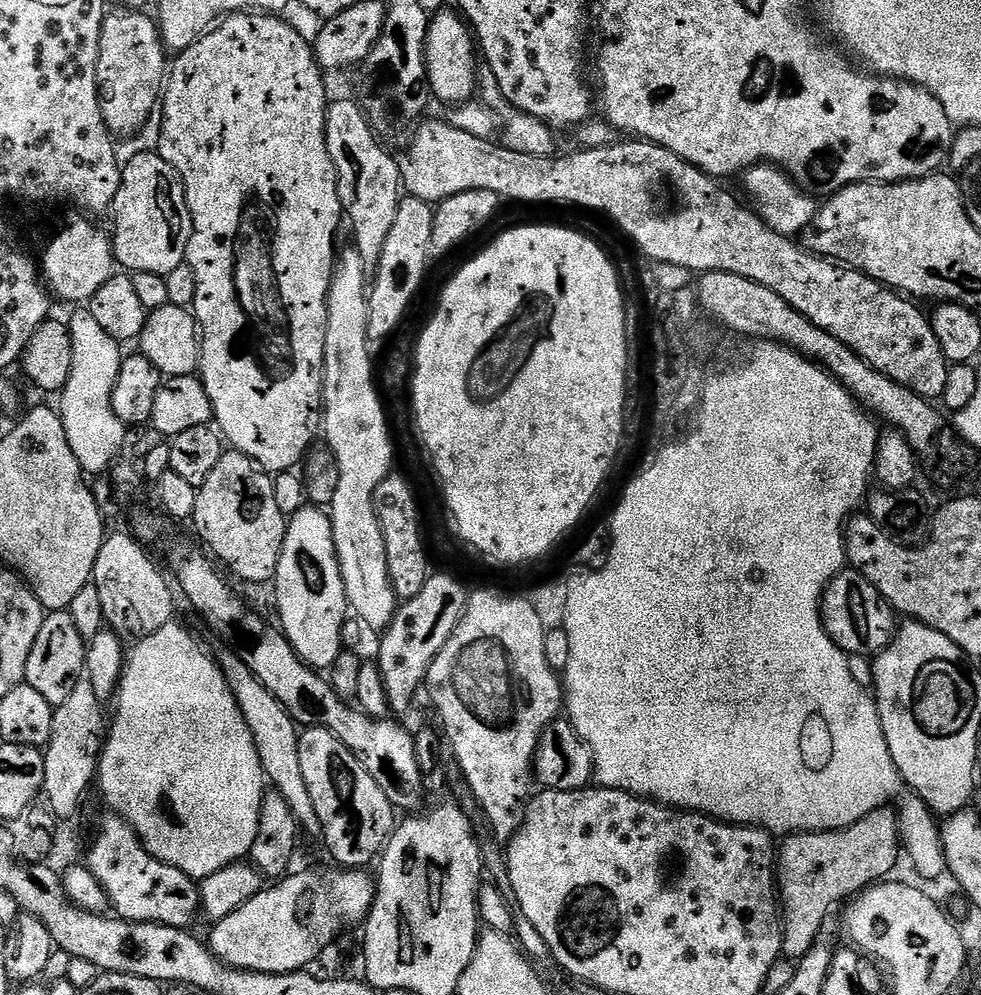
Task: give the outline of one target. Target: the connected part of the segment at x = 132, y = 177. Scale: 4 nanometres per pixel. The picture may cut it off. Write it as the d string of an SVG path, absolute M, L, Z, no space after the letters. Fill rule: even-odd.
M159 151L138 154L123 165L111 216L112 254L115 263L124 267L121 269L165 277L170 270L185 263L192 219L184 197L184 184L180 175L160 157Z

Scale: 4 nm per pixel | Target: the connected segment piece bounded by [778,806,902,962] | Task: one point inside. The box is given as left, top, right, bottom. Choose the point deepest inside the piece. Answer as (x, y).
(816, 870)

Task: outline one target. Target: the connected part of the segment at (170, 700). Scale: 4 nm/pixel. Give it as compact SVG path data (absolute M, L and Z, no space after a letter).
M171 622L149 636L141 636L131 646L133 648L127 653L119 689L114 696L116 717L112 720L112 729L107 729L106 739L99 754L98 785L100 784L101 790L104 791L105 802L112 807L109 809L135 830L141 844L150 855L164 864L182 870L199 882L210 874L218 874L218 870L226 866L243 861L251 853L254 838L258 838L258 818L266 791L258 750L254 750L250 726L246 726L246 718L242 718L242 710L238 710L238 702L226 682L223 667L212 657L211 650L190 629L183 628L178 622Z

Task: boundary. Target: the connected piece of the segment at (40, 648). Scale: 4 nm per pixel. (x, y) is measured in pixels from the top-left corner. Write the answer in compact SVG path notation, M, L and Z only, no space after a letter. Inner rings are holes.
M67 610L48 612L42 622L42 630L38 630L38 638L34 638L34 646L30 649L30 658L26 658L25 681L46 702L54 706L65 702L77 683L82 680L85 671L87 641L74 626L74 618Z

